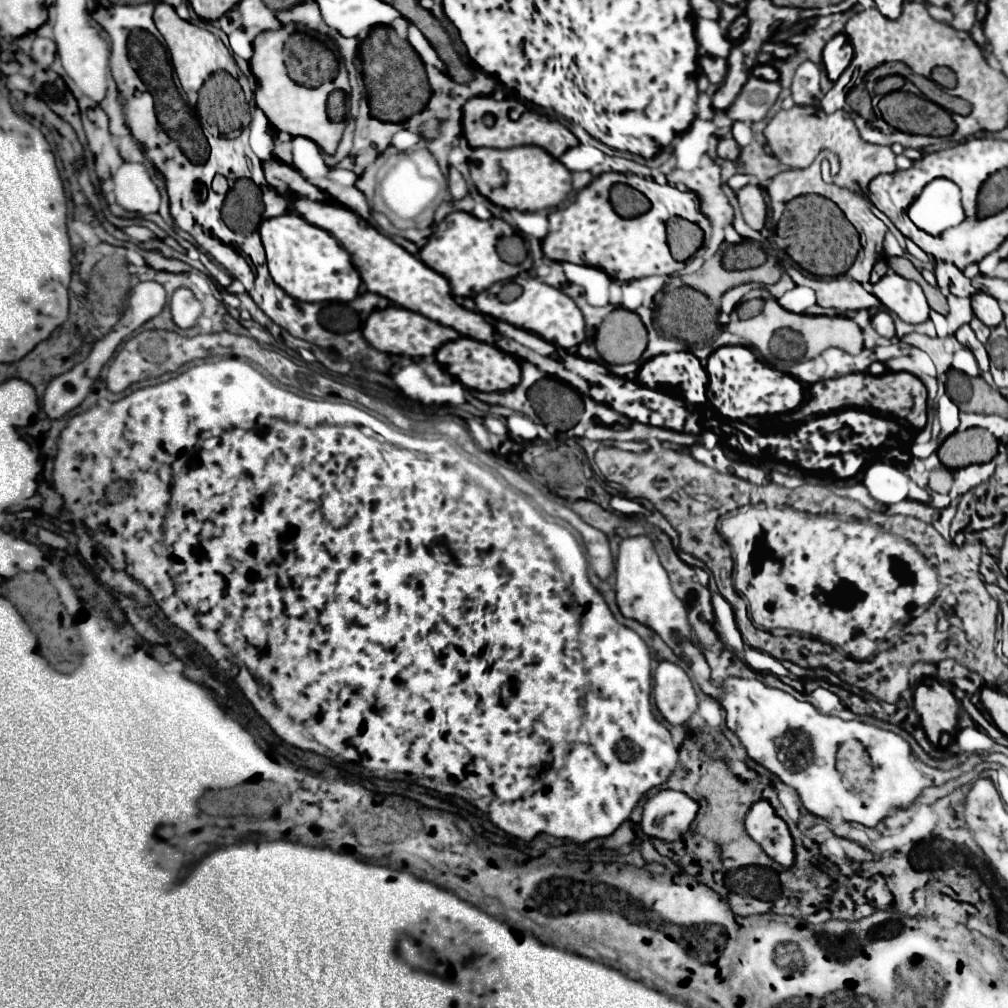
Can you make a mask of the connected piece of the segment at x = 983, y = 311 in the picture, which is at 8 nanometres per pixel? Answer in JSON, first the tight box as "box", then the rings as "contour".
{"box":[972,292,1004,328],"contour":[[[976,292],[972,296],[972,310],[976,314],[976,318],[980,318],[986,326],[994,328],[1004,320],[1004,314],[1000,310],[998,300],[994,300],[992,296],[986,296],[986,292]]]}

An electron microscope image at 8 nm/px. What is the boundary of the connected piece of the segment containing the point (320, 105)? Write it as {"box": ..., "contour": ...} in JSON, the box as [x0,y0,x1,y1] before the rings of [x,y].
{"box":[250,24,346,154],"contour":[[[295,24],[270,30],[270,32],[260,32],[254,38],[254,56],[250,58],[250,68],[252,74],[258,80],[258,88],[254,92],[256,96],[256,106],[268,116],[270,124],[280,130],[288,132],[290,136],[304,136],[314,140],[326,154],[334,154],[342,132],[346,128],[346,122],[332,122],[326,114],[326,102],[328,94],[334,90],[334,84],[324,84],[322,88],[302,88],[300,84],[294,84],[290,76],[286,76],[286,66],[283,53],[284,46],[295,29]]]}

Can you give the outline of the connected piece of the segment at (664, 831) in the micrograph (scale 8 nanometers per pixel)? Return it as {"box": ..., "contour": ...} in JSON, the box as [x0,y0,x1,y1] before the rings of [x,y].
{"box":[642,790,700,842],"contour":[[[660,790],[656,796],[648,798],[644,806],[642,830],[650,838],[674,842],[688,830],[698,810],[700,804],[688,794],[676,790]]]}

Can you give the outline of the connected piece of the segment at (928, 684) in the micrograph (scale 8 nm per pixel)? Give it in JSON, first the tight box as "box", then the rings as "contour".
{"box":[914,680,958,746],"contour":[[[922,680],[914,690],[914,710],[920,716],[922,728],[934,746],[940,744],[940,736],[946,732],[954,736],[958,732],[958,700],[938,680]]]}

